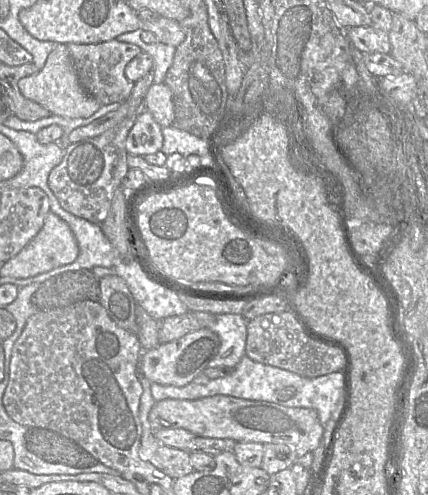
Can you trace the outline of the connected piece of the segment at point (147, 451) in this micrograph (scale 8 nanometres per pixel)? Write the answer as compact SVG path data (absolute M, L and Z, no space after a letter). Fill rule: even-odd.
M154 433L142 434L139 456L172 479L180 478L194 471L188 451L163 444L154 436Z

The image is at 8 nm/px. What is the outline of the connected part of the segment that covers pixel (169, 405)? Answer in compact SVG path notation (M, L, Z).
M215 395L197 400L165 399L156 402L149 414L154 430L181 428L197 437L232 439L235 442L275 443L292 446L298 457L313 452L324 432L313 408L286 407L268 401Z

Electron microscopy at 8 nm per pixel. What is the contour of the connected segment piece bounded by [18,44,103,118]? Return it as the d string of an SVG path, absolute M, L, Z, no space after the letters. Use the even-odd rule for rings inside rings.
M56 44L45 66L38 73L20 79L18 87L26 98L44 106L51 114L64 118L87 118L103 106L81 86L65 44Z

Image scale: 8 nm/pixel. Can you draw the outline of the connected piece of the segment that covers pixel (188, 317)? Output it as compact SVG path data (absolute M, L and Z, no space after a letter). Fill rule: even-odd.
M188 311L183 315L158 320L161 321L158 333L159 342L160 344L168 343L190 332L209 328L214 323L215 317L207 312Z

